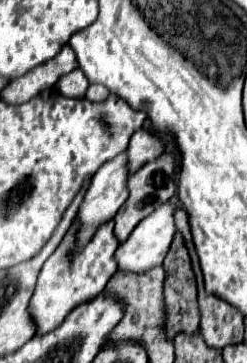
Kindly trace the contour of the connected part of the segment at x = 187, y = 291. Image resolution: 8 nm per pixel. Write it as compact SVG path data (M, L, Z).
M179 233L173 239L173 245L165 257L163 269L167 273L167 279L165 279L165 301L167 301L165 331L167 331L167 337L173 339L177 333L195 333L199 329L199 319L201 319L199 305L197 305L197 285L195 285L195 273L191 267L191 259L185 249L185 241Z

